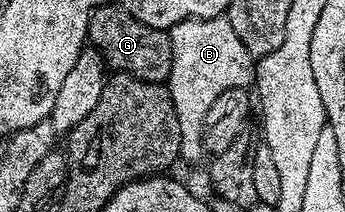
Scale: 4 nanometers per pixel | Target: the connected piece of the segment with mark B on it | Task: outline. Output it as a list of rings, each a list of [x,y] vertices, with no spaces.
[[[225,17],[186,19],[170,28],[169,34],[173,45],[173,69],[165,86],[171,93],[173,109],[177,109],[177,121],[181,125],[179,154],[182,162],[199,163],[205,156],[203,126],[213,101],[230,87],[254,84],[256,60]]]

